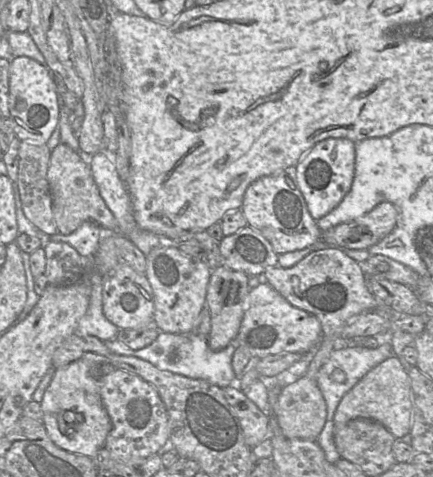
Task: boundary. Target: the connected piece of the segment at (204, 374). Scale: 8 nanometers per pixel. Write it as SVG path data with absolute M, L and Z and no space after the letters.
M160 332L153 343L139 350L133 350L117 339L105 341L105 343L116 354L134 356L150 362L158 369L189 378L204 379L221 388L230 386L236 377L232 368L232 356L238 345L234 341L220 351L213 351L209 348L206 336Z

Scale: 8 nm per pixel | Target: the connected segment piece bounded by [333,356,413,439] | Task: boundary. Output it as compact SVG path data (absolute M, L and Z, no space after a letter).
M391 356L370 370L343 396L335 411L333 422L336 428L342 428L355 418L371 419L381 423L396 439L400 439L410 434L412 413L412 390L408 370L397 357Z

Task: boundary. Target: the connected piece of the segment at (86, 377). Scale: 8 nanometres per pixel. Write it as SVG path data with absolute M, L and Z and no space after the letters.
M78 359L56 369L45 390L41 404L42 423L50 439L60 448L92 457L104 446L111 431L111 419L100 394L97 366L87 359Z

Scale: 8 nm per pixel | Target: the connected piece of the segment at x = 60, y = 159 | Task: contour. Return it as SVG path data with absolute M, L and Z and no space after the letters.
M62 142L51 151L47 179L52 194L53 215L60 234L71 234L88 220L97 223L104 233L118 233L118 222L101 197L92 175L90 169L92 157L93 155L77 152Z

